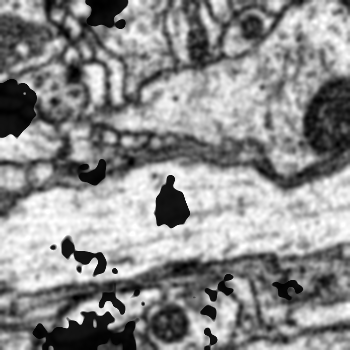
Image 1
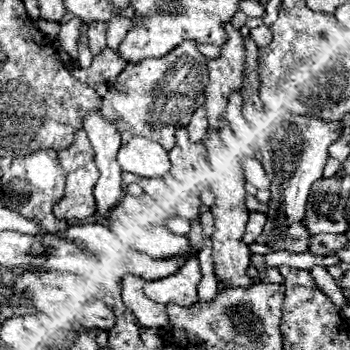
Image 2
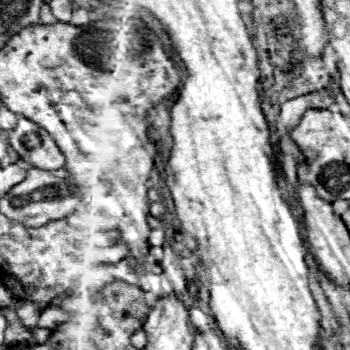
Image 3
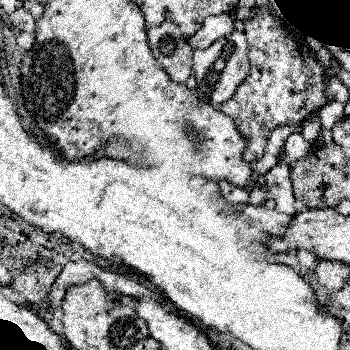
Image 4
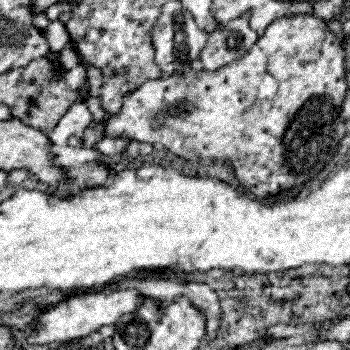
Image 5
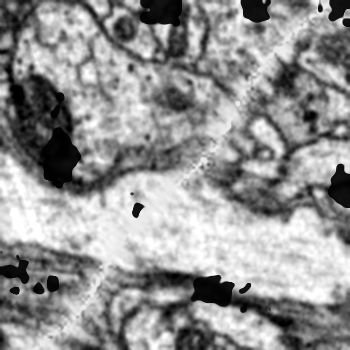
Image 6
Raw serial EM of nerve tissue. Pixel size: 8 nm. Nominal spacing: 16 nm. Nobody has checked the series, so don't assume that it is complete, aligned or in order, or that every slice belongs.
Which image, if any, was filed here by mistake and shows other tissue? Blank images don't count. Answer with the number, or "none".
2

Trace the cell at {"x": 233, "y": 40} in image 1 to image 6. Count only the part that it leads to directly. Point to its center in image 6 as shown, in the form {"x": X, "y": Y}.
{"x": 129, "y": 32}

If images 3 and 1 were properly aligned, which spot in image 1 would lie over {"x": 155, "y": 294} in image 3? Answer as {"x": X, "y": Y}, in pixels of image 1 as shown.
{"x": 71, "y": 133}

